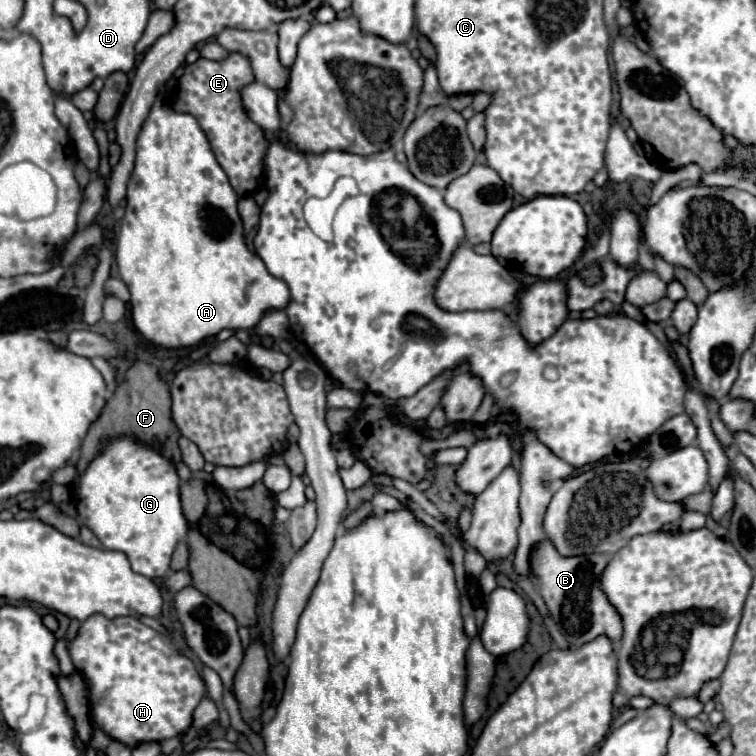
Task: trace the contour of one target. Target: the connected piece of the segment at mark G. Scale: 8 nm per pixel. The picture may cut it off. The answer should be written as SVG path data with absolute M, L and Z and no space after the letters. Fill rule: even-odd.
M112 439L78 481L78 519L104 545L128 557L132 571L156 579L170 573L170 557L188 533L174 465L136 439Z

